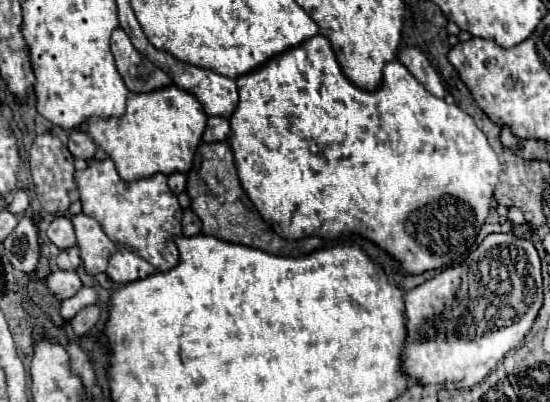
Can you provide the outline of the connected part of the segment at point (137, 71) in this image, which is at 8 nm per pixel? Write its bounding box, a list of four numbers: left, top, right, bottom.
[111,27,171,93]

